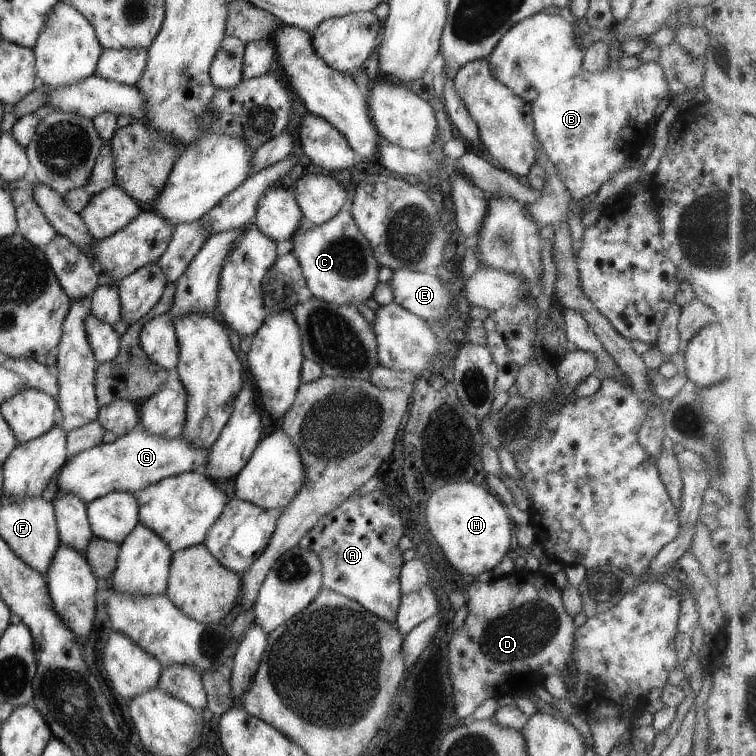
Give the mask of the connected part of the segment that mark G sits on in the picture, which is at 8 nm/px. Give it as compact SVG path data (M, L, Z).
M137 427L111 443L102 442L66 460L52 487L65 494L75 494L85 505L115 490L136 494L163 478L187 471L201 471L209 458L209 449L191 448L191 444L187 444L181 436L161 438Z

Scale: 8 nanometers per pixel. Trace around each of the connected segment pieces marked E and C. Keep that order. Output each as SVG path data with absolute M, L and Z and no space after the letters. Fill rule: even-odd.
M401 268L392 272L389 286L393 290L393 302L402 306L404 310L411 312L414 316L423 319L425 322L437 322L443 316L447 316L449 310L449 290L442 280L439 280L431 272L411 271L409 268Z
M338 211L329 221L307 230L299 227L291 234L290 242L312 297L331 304L355 306L372 297L378 284L379 266L350 212Z

